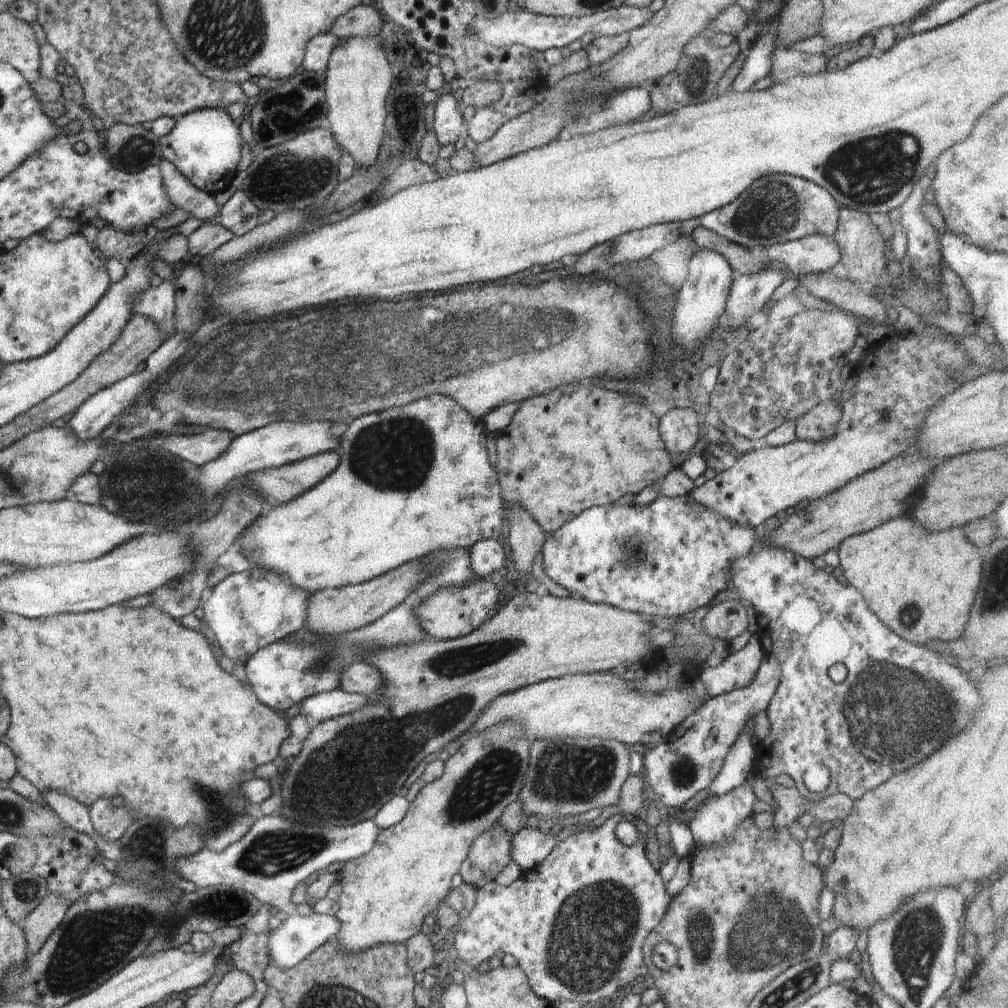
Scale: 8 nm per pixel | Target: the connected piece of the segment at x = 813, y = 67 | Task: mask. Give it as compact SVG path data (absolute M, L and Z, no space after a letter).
M776 47L772 52L771 86L782 84L798 74L820 74L826 71L827 59L824 54L813 55L794 49Z

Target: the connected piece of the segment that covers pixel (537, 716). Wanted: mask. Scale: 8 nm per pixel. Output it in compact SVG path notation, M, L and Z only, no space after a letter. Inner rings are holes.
M596 672L590 674L564 675L557 679L518 688L508 694L500 694L490 702L484 712L476 718L472 728L459 743L488 727L504 720L518 720L524 728L524 734L531 742L534 740L552 740L552 738L601 738L614 739L623 744L636 744L646 733L658 732L664 740L686 716L696 712L706 700L710 700L706 686L696 678L690 684L668 688L664 692L638 692L631 681L616 674Z

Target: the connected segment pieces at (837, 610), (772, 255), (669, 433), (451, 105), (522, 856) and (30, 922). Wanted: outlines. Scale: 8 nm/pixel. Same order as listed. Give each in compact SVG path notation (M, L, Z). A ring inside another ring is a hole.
M764 543L764 547L756 555L750 553L746 554L746 556L740 556L740 558L734 558L732 560L732 580L730 580L730 586L728 585L727 590L720 592L715 599L722 602L726 599L739 600L741 598L747 599L754 606L754 610L757 611L758 630L756 634L760 637L762 652L764 652L765 656L774 656L778 660L778 664L780 664L780 682L778 682L776 692L774 692L774 696L772 696L772 700L770 700L770 704L768 704L768 708L765 710L766 714L768 714L768 722L770 722L770 732L759 740L759 749L755 753L754 767L764 779L769 776L772 778L780 776L780 774L788 774L790 778L794 779L795 787L799 790L799 793L805 796L810 804L820 802L826 796L838 793L846 794L852 800L862 798L864 794L872 792L874 788L886 782L891 776L894 776L896 772L902 772L906 768L918 764L920 760L924 760L932 752L936 752L946 740L950 740L956 734L960 734L962 730L970 728L972 726L972 718L982 708L982 696L978 692L978 682L976 680L972 682L968 678L968 674L960 666L954 666L954 664L950 666L950 658L948 656L942 656L942 654L938 654L934 650L928 650L926 646L916 646L916 644L900 640L900 636L896 636L894 632L890 632L872 614L872 610L868 608L864 596L856 588L850 584L841 584L833 574L826 573L824 569L818 569L814 566L812 560L808 560L808 558L796 556L790 550L776 548L776 546L770 546L769 543ZM836 662L842 662L846 666L846 670L848 670L848 676L841 683L830 680L828 676L830 666L836 664ZM815 764L824 764L830 770L830 786L822 794L810 792L803 783L806 769Z
M817 233L802 237L801 239L773 244L768 247L768 250L766 250L764 254L770 258L770 262L774 262L774 260L776 260L776 262L782 262L782 264L786 264L786 267L790 270L790 276L784 279L784 282L782 282L774 294L770 296L770 300L768 300L766 305L762 308L765 314L768 313L768 310L770 310L777 300L785 297L785 295L794 295L797 293L800 285L798 278L800 278L800 276L828 272L832 266L841 262L840 246L836 244L834 236L832 236L832 238L826 238L826 236Z
M675 407L660 418L660 438L664 441L669 456L687 455L680 463L672 464L673 468L681 468L685 461L690 459L690 452L703 434L698 423L698 414L690 408Z
M452 93L443 94L436 101L434 116L434 132L441 146L454 144L460 132L467 130L459 103Z
M522 828L512 836L512 860L521 866L521 870L536 868L553 849L557 831L544 834L540 828Z
M50 893L26 916L21 927L26 934L28 952L35 954L49 940L63 922L70 904L64 898Z

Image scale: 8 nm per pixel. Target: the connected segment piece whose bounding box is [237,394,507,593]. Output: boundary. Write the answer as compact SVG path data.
M435 394L415 400L412 404L403 407L392 407L382 412L365 414L353 420L344 431L340 439L341 461L338 468L327 476L314 488L294 498L288 504L274 505L272 510L252 522L237 539L240 550L250 560L251 564L258 564L258 568L272 570L276 574L288 576L294 589L316 593L325 589L341 588L349 585L361 584L374 577L386 574L403 564L421 560L431 556L438 550L454 550L457 548L469 549L479 540L497 539L505 534L506 510L501 497L500 483L497 472L490 465L486 448L487 431L483 419L471 416L453 398Z

